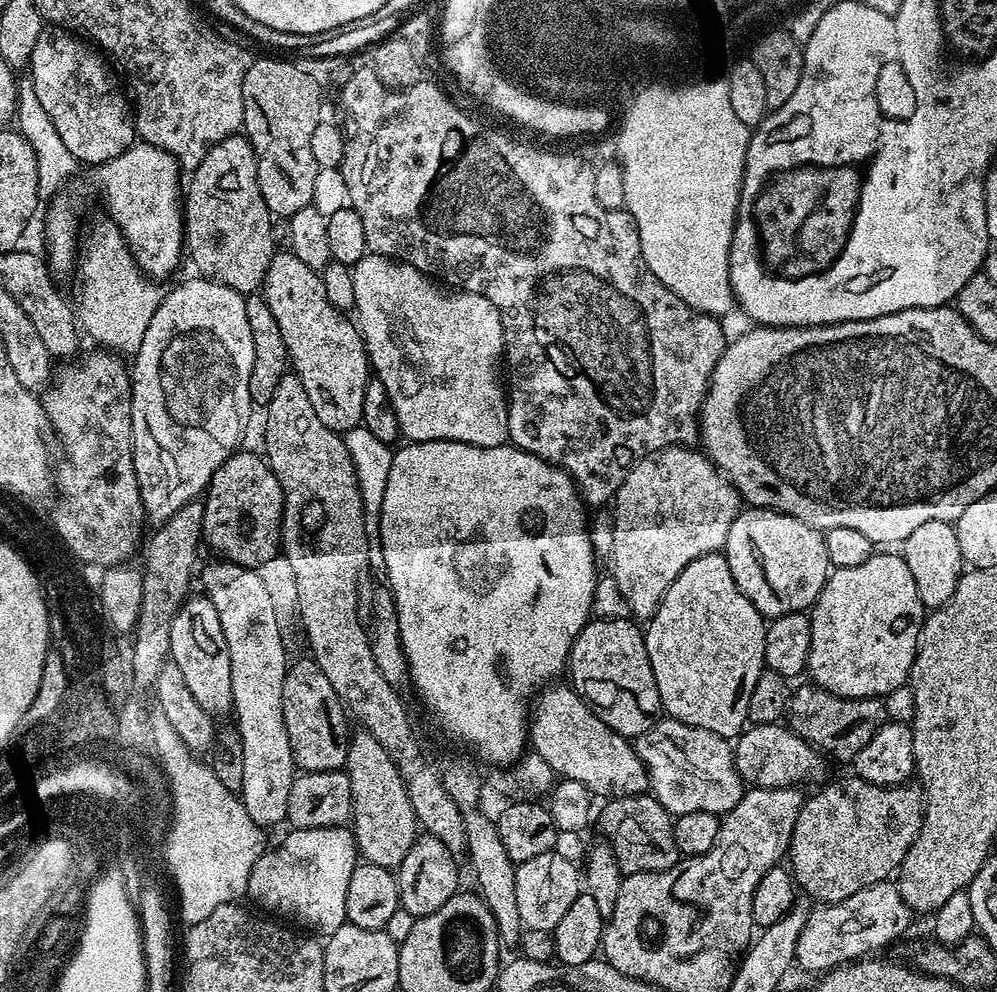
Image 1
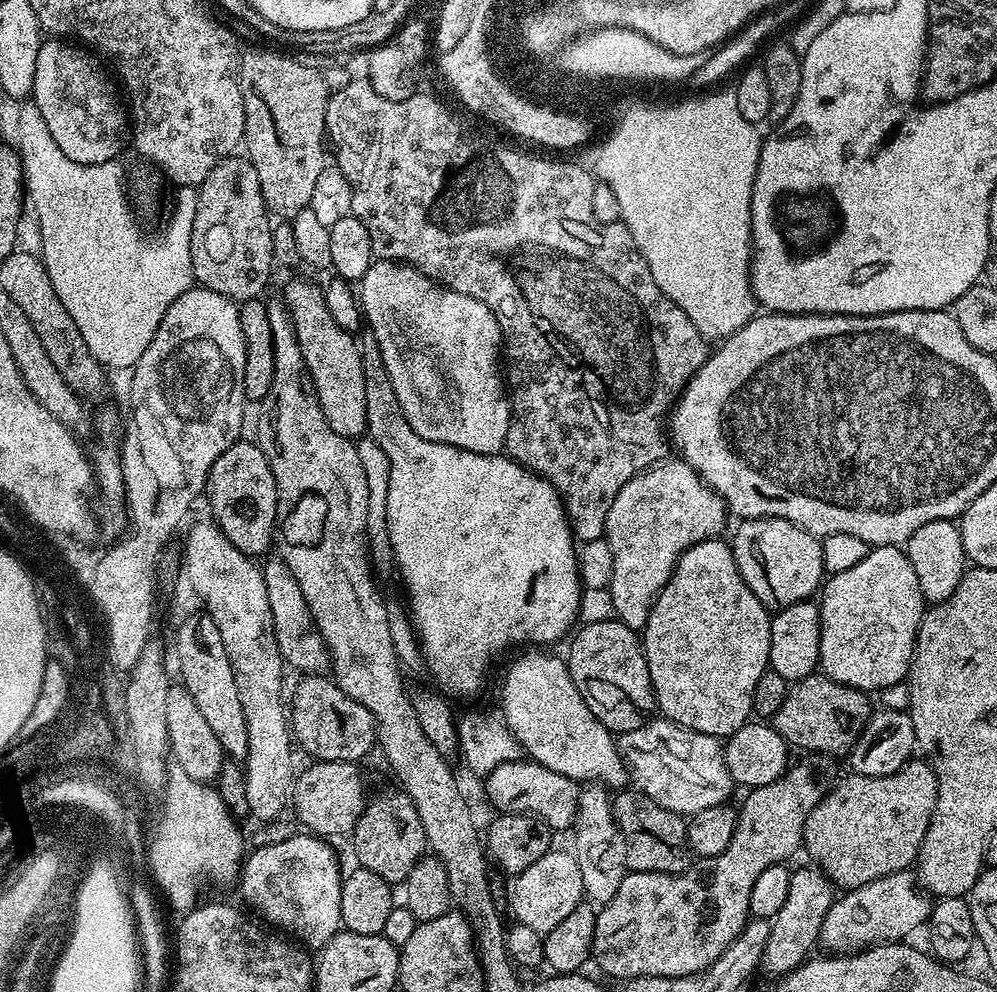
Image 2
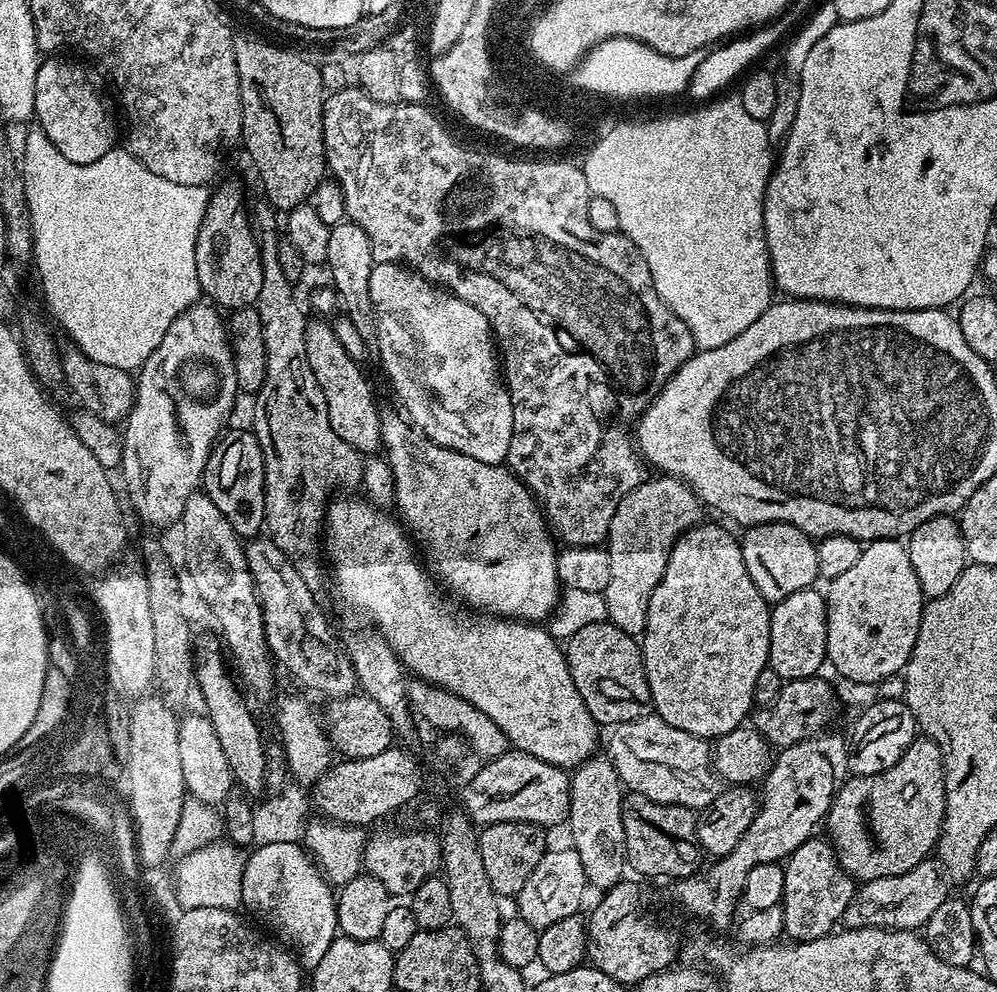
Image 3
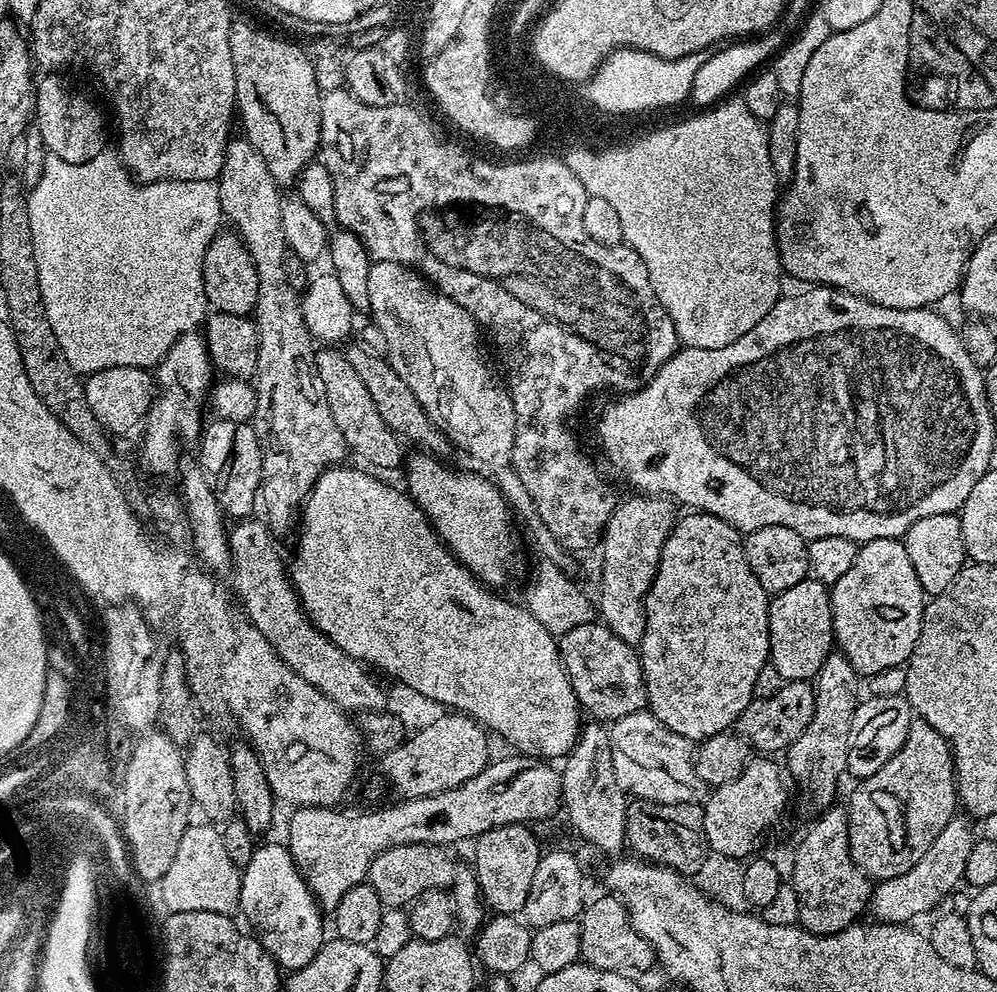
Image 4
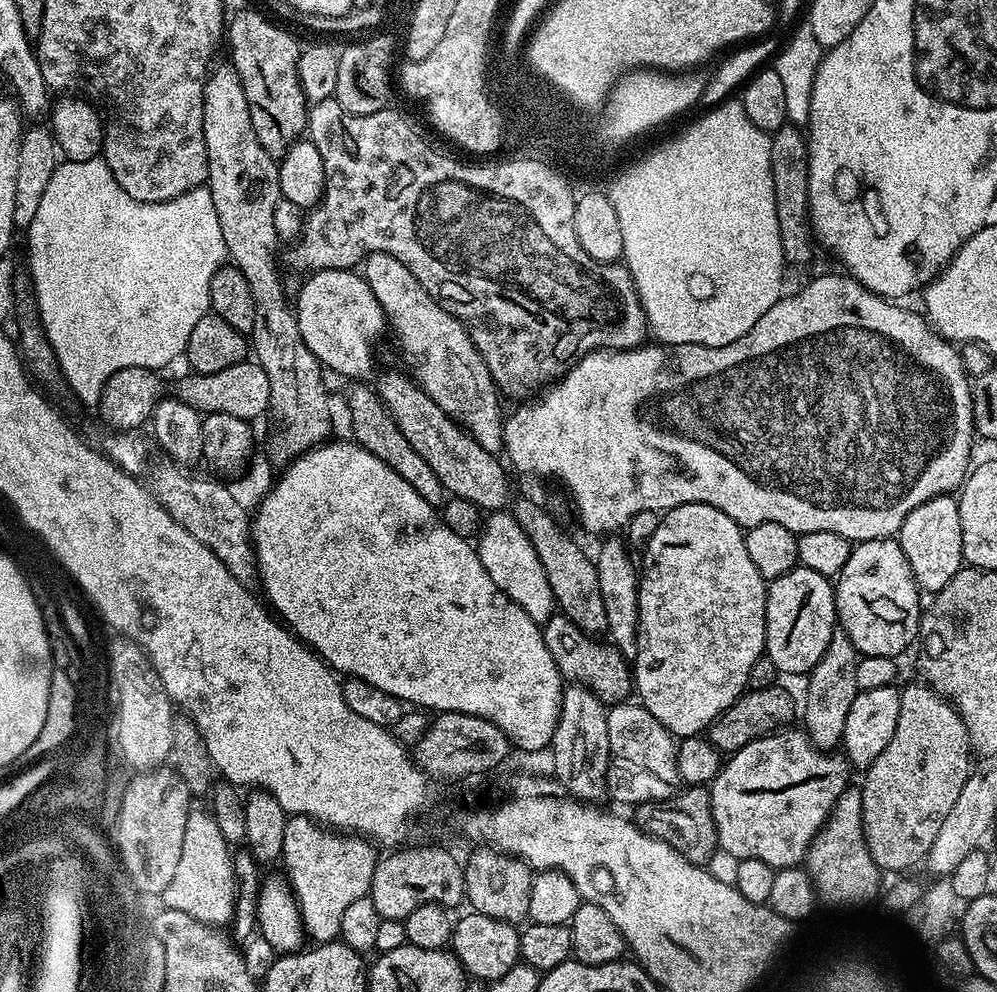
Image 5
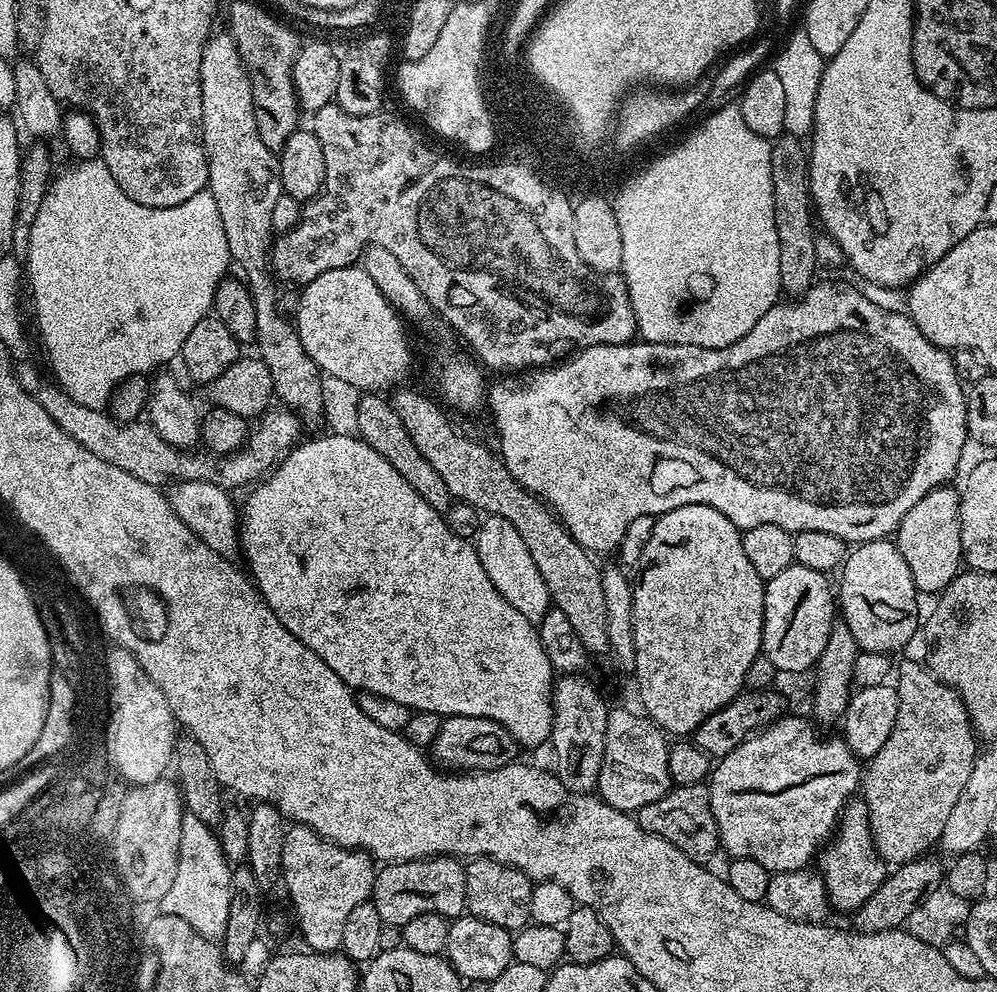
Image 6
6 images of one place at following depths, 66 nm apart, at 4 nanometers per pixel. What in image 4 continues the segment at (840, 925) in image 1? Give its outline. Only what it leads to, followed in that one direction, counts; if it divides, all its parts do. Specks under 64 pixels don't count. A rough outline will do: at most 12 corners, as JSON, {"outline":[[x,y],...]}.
{"outline":[[957,814],[906,874],[872,889],[881,924],[908,924],[964,880],[973,821]]}

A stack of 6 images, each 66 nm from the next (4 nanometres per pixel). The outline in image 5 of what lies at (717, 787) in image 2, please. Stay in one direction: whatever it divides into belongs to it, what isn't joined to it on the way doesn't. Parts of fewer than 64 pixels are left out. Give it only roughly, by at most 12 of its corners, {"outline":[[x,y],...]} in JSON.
{"outline":[[636,702],[607,709],[607,795],[631,806],[681,787],[678,744]]}

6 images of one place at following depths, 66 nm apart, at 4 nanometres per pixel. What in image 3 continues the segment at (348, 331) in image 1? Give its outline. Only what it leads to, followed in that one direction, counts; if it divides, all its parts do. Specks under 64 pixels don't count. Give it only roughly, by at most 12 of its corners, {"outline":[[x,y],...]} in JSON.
{"outline":[[309,319],[306,358],[330,426],[361,454],[381,451],[364,368],[331,323]]}

